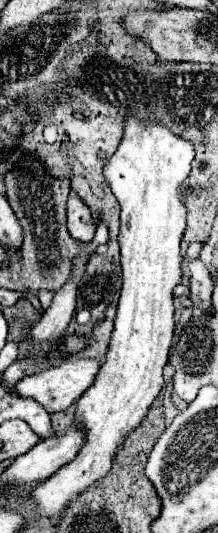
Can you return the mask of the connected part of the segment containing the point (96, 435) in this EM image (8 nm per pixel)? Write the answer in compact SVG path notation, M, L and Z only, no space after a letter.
M130 116L126 120L126 130L122 144L116 154L104 168L104 176L122 206L120 214L120 250L122 250L122 292L118 302L118 314L114 320L114 332L110 338L110 348L106 352L106 360L98 372L94 384L80 396L76 408L76 426L86 430L86 442L80 454L66 466L62 466L54 476L34 488L32 498L38 500L38 512L42 516L58 516L64 512L66 504L84 492L90 484L106 476L112 468L112 460L128 432L132 432L142 418L146 416L150 404L158 396L164 386L162 370L168 362L168 352L174 338L174 306L172 306L172 290L180 284L180 242L186 230L186 208L180 200L180 184L190 174L190 164L194 160L194 146L180 136L174 136L166 126L158 122L146 122Z

